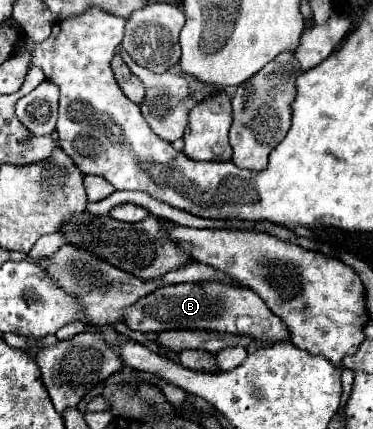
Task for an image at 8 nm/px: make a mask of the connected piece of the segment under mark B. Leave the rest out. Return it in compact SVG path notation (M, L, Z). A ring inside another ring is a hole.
M181 283L155 289L135 305L125 309L123 323L141 333L171 331L171 329L205 329L233 335L247 335L257 343L287 341L289 331L285 323L271 313L265 301L251 289L237 289L225 283Z

